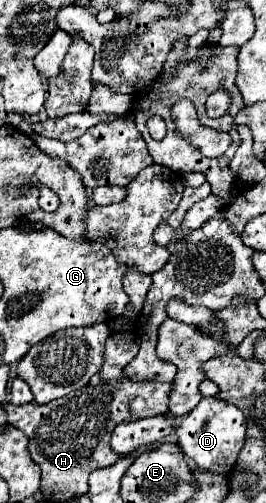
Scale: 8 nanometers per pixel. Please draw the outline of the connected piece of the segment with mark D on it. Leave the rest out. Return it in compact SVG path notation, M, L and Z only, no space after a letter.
M205 397L181 419L181 425L177 427L177 443L181 451L203 471L229 475L235 467L241 447L245 445L245 415L233 403L217 397Z

